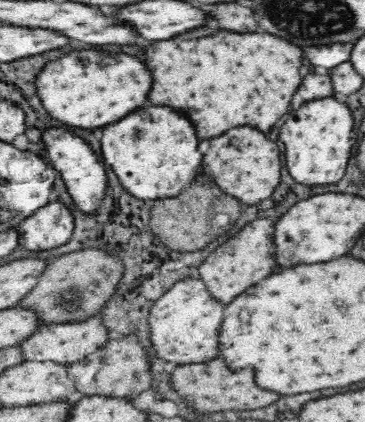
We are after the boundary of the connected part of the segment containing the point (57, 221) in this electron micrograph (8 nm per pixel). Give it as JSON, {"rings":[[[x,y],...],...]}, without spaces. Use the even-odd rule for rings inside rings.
{"rings":[[[57,200],[39,208],[18,226],[20,246],[30,252],[52,250],[66,244],[74,230],[70,209]]]}

